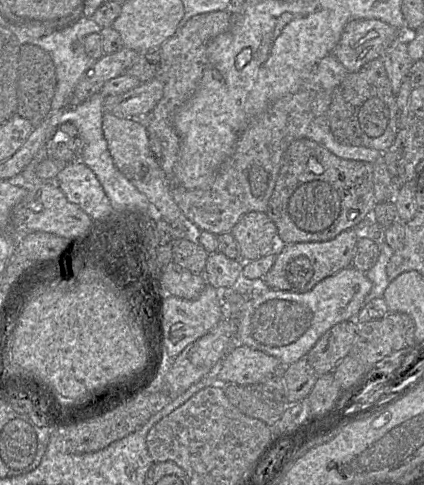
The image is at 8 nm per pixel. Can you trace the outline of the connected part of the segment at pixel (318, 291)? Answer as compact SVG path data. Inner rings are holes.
M351 265L324 278L311 290L303 293L270 289L259 295L242 295L241 293L221 291L225 299L225 309L238 318L238 330L235 334L235 343L231 343L231 351L241 345L247 345L278 358L283 367L288 367L305 358L320 337L330 328L346 320L354 320L365 305L365 299L371 289L372 282L366 276L366 272Z

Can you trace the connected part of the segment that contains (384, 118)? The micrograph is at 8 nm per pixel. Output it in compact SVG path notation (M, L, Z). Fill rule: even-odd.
M382 58L367 62L356 72L347 73L332 93L328 122L336 140L345 145L373 148L385 152L394 143L398 133L398 107Z

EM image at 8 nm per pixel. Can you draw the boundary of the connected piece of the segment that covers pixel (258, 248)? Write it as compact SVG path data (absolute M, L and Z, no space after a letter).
M266 212L244 214L230 233L238 244L243 263L260 259L280 246L277 227Z

